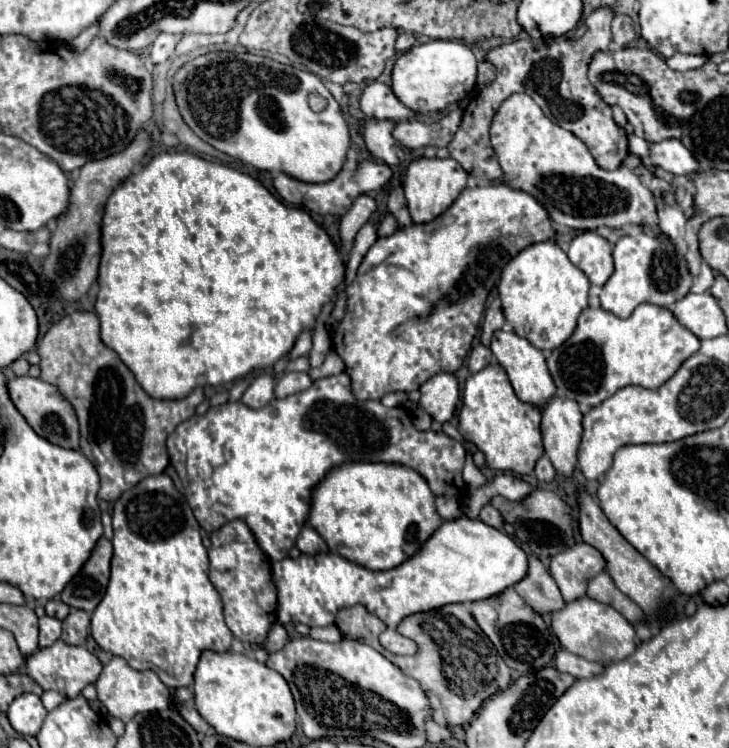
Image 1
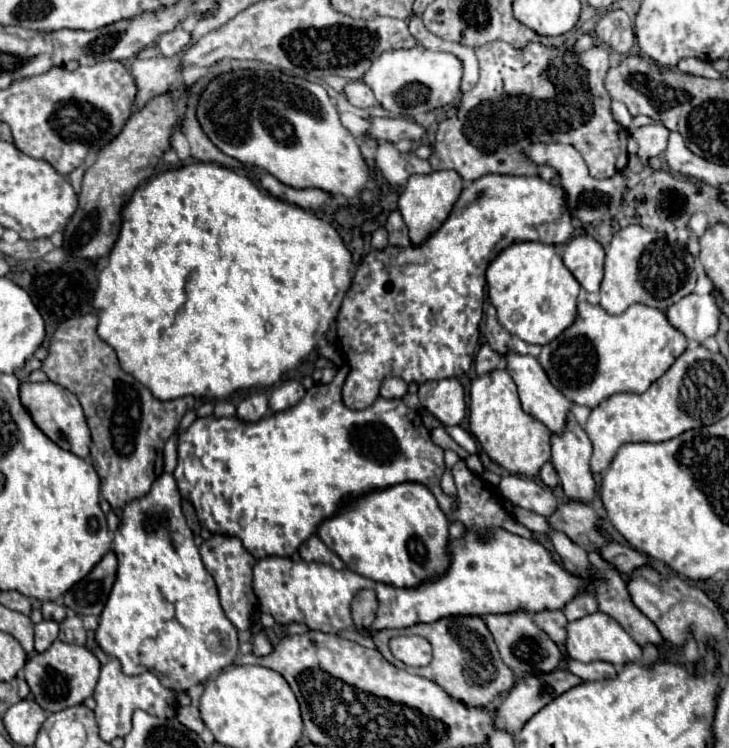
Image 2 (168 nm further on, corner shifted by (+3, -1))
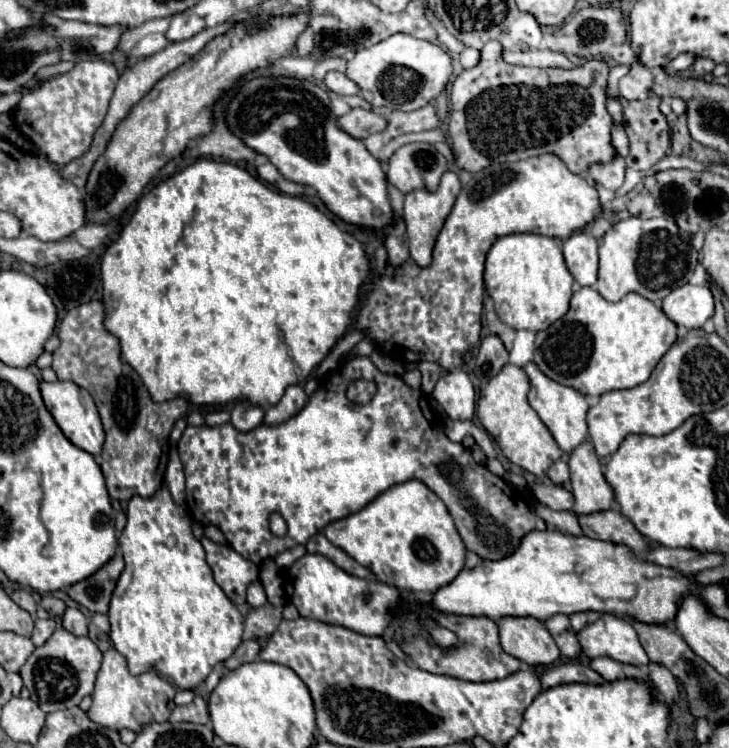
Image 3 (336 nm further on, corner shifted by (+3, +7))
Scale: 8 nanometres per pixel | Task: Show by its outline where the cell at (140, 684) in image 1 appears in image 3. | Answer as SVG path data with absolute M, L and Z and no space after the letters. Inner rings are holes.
M111 647L111 650L103 654L103 664L97 674L97 682L93 690L93 704L87 710L87 716L93 722L111 730L129 728L133 732L139 732L143 722L169 720L171 710L175 708L173 696L175 696L175 688L167 680L163 680L159 674L143 672L139 676L133 676L127 670L125 658L114 647Z

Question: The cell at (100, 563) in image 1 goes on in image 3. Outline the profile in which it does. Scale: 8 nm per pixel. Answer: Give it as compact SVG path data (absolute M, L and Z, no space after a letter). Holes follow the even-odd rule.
M115 554L105 566L101 566L95 574L89 578L73 584L67 594L71 600L77 604L85 606L89 612L107 612L109 610L109 600L111 592L115 590L115 582L119 574L123 572L123 556Z

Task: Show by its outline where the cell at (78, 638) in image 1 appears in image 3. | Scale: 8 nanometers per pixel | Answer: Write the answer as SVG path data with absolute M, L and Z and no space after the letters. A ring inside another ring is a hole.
M67 608L63 614L63 628L75 636L87 636L87 618L79 608Z

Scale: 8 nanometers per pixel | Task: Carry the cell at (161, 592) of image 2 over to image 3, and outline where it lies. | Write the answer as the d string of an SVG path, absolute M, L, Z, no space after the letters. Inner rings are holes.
M161 486L151 498L133 496L129 500L127 526L119 536L119 546L125 558L125 570L117 580L107 614L111 644L125 656L131 674L155 668L173 686L193 690L209 676L217 662L233 656L241 644L243 616L215 584L213 572L205 562L203 546L191 532L191 518L185 508L173 502L167 486Z

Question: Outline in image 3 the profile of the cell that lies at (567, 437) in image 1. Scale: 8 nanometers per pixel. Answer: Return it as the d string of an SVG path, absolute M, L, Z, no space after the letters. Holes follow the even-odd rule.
M585 440L567 456L575 514L591 514L613 506L613 490L605 482L593 444Z

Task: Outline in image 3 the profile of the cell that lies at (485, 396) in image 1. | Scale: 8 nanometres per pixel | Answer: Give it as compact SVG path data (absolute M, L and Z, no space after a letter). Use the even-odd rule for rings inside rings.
M505 364L495 378L481 386L481 394L477 400L477 418L483 424L483 428L495 438L501 452L513 464L521 466L523 470L535 476L543 476L547 472L547 466L563 456L563 450L557 446L555 438L541 422L537 412L529 406L527 392L529 392L527 374L519 366Z

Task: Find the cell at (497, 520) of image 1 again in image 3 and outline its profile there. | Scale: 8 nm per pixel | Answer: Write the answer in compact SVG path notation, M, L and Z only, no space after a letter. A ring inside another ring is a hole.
M351 358L345 362L313 396L309 396L301 412L281 424L261 424L249 432L239 432L231 422L221 426L187 426L177 450L185 470L187 496L193 500L187 502L193 518L201 526L217 526L225 534L229 546L255 564L275 558L287 548L305 544L329 522L359 512L387 488L411 478L425 482L445 502L449 514L455 516L453 522L465 546L481 558L505 558L519 546L523 534L545 530L545 522L513 494L503 478L491 474L485 466L481 468L463 444L455 444L445 436L425 394L421 410L421 390L409 388L399 376L379 372L369 358ZM357 378L375 380L377 392L371 404L359 406L347 400L345 388ZM273 512L279 512L287 522L287 534L281 538L269 530L269 516Z

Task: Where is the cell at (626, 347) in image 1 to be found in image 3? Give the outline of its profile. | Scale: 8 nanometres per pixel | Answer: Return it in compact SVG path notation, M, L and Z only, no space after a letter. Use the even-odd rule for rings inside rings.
M581 288L573 294L569 312L537 334L533 362L555 382L571 386L585 396L601 396L609 390L643 384L675 340L675 322L651 300L627 294L613 304L597 290Z

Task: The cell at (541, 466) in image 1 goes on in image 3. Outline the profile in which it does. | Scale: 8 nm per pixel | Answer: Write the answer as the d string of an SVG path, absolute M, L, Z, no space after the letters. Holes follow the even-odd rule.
M561 458L561 460L555 460L551 466L549 466L549 472L547 476L551 478L553 484L563 484L569 480L569 470L567 470L567 462Z

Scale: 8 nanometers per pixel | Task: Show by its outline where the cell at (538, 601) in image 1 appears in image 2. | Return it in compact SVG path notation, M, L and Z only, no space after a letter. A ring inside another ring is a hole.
M545 610L545 612L537 612L533 614L533 622L555 642L555 644L563 644L567 638L567 618L563 616L561 610Z

